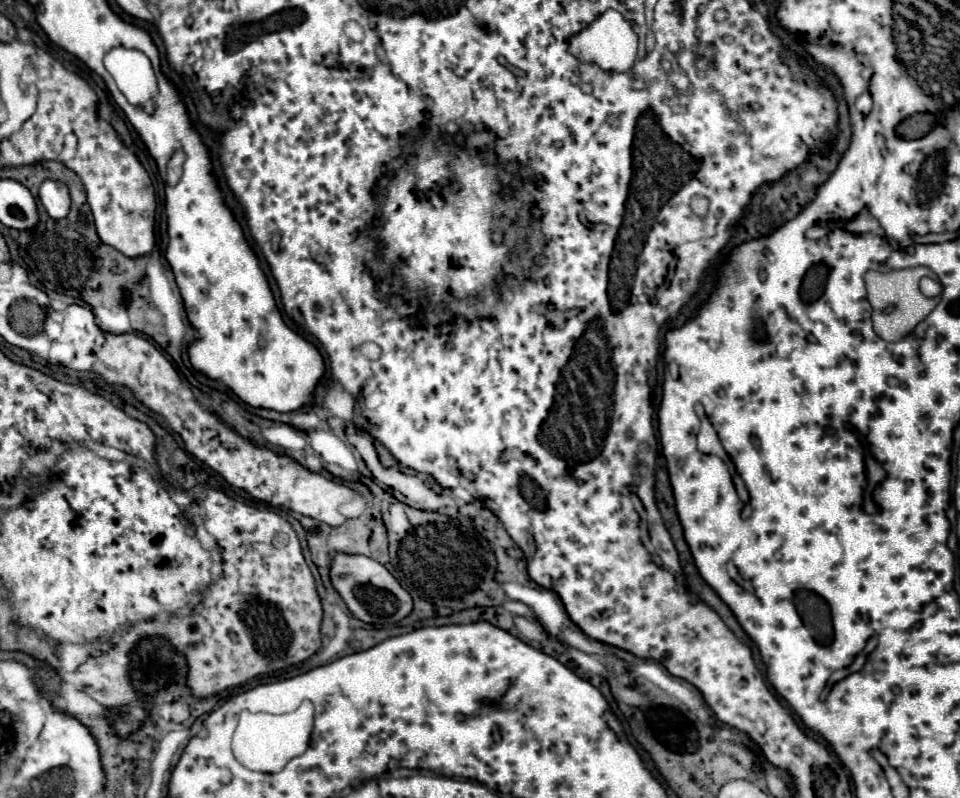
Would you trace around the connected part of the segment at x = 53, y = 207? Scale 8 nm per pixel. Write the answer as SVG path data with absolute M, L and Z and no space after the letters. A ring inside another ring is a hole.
M45 180L39 188L39 200L51 218L65 218L69 214L71 198L69 190L61 182Z

